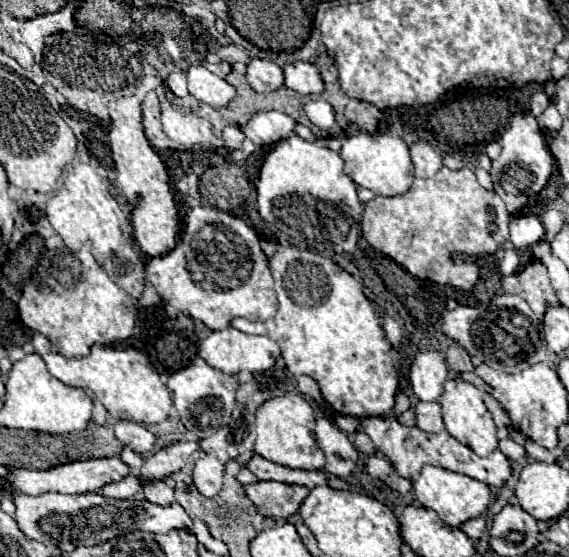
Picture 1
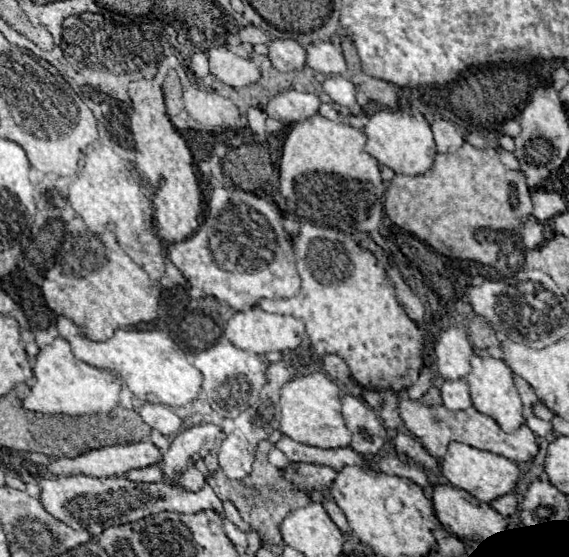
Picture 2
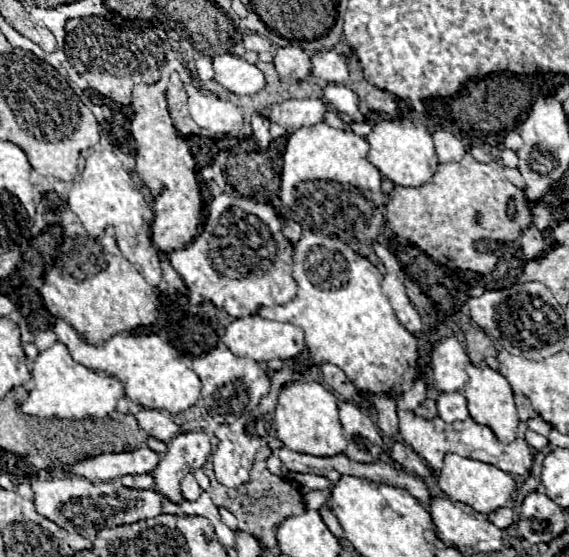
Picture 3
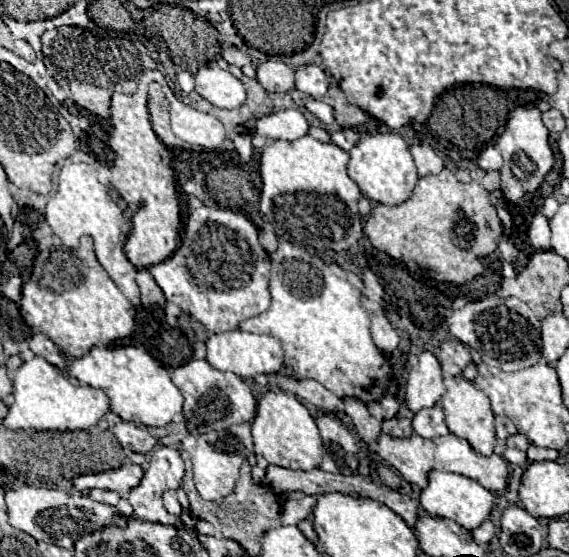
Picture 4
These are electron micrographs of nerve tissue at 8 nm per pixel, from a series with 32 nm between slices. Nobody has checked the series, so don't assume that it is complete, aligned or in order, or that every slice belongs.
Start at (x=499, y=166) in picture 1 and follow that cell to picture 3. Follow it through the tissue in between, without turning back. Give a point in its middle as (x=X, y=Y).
(x=547, y=149)

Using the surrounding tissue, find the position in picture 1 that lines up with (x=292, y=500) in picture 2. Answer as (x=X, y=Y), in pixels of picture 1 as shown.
(x=264, y=520)

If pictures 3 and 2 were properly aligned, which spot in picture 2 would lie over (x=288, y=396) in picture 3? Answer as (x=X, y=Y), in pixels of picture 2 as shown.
(x=291, y=389)

